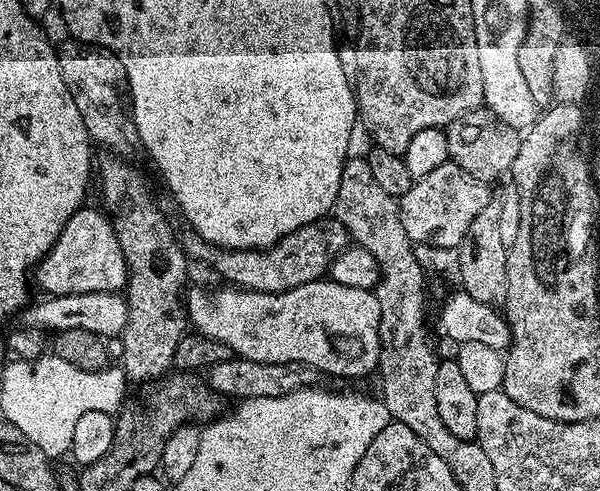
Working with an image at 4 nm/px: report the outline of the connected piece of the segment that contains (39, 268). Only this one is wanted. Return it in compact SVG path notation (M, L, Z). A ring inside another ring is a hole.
M99 207L80 208L62 226L62 234L34 269L34 284L48 296L69 296L91 292L119 293L128 282L128 263L111 220Z

